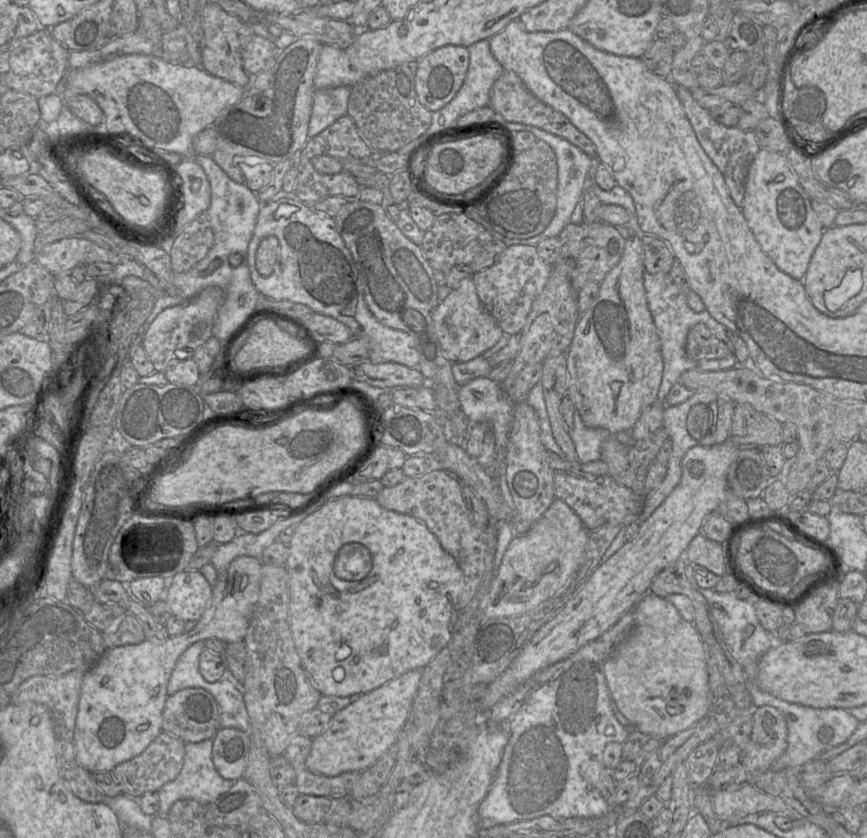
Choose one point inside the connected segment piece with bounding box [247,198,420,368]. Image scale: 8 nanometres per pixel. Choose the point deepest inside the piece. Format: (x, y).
(314, 267)

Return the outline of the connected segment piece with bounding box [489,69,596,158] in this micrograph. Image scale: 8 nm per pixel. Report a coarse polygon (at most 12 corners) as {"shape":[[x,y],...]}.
{"shape":[[511,70],[490,90],[505,121],[562,137],[590,157],[592,141]]}

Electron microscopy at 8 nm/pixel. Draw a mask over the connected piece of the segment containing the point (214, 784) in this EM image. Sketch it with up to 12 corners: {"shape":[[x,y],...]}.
{"shape":[[213,738],[185,743],[178,776],[158,790],[160,816],[178,800],[209,804],[235,781],[212,760]]}

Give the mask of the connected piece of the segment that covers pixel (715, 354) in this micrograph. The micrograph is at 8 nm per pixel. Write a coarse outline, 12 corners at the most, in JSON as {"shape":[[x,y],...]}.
{"shape":[[705,324],[688,332],[686,353],[699,363],[732,352]]}

